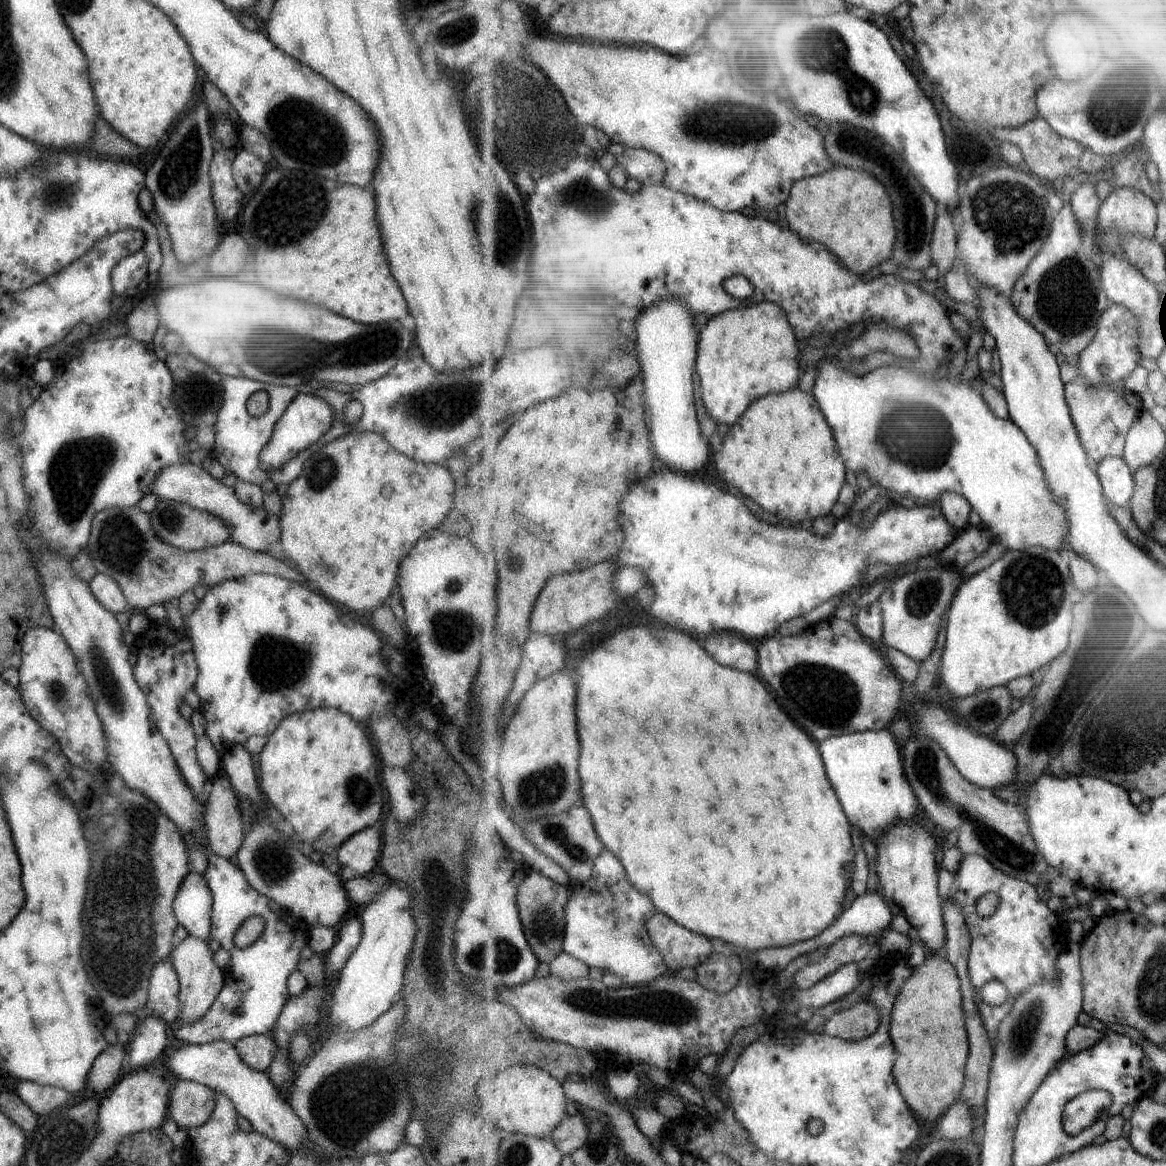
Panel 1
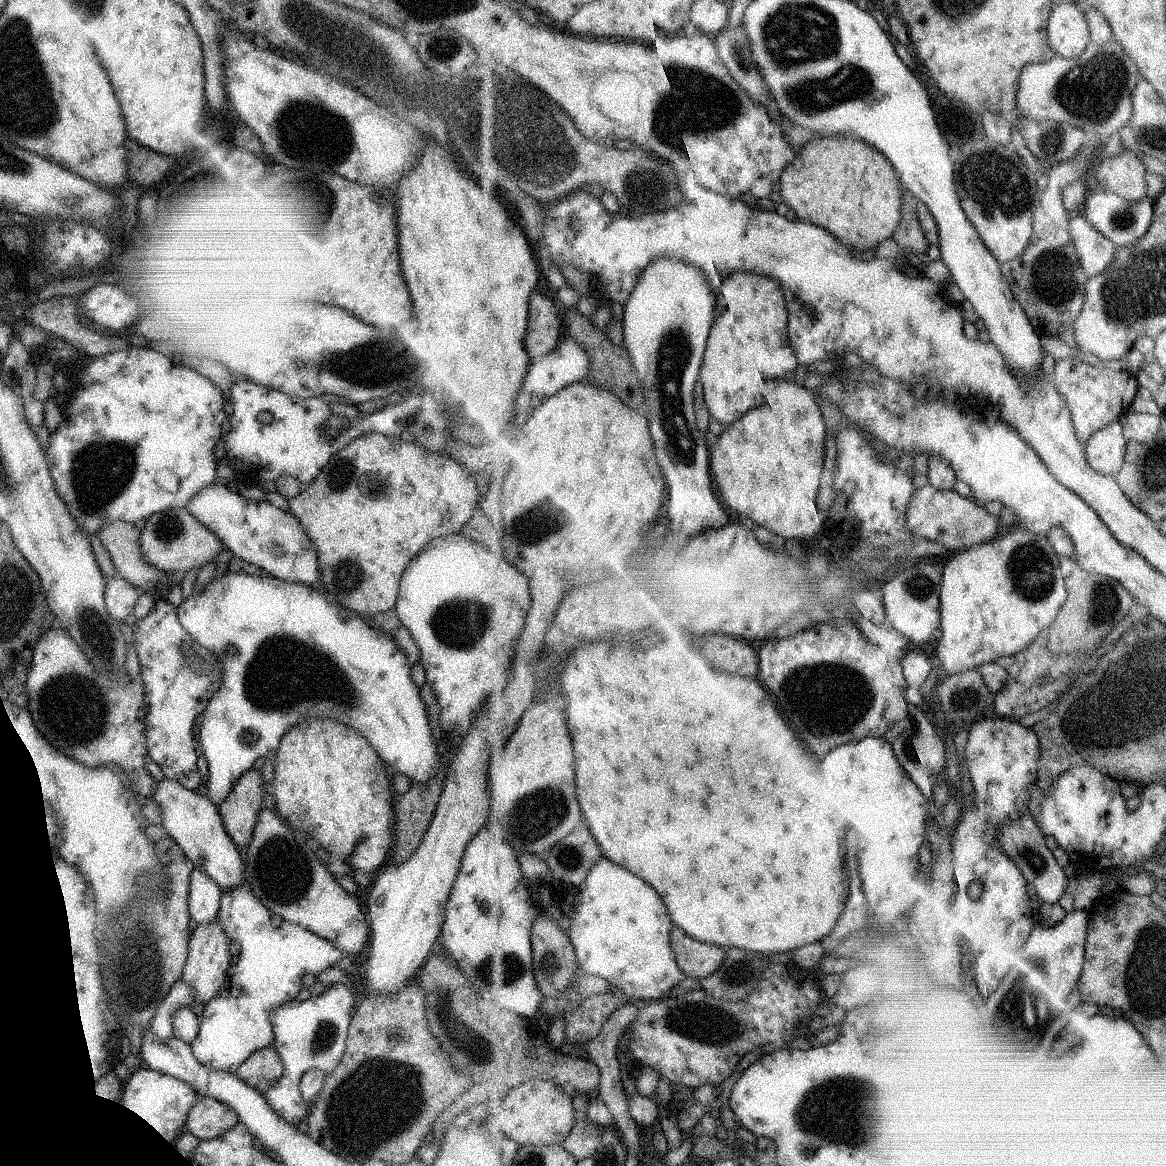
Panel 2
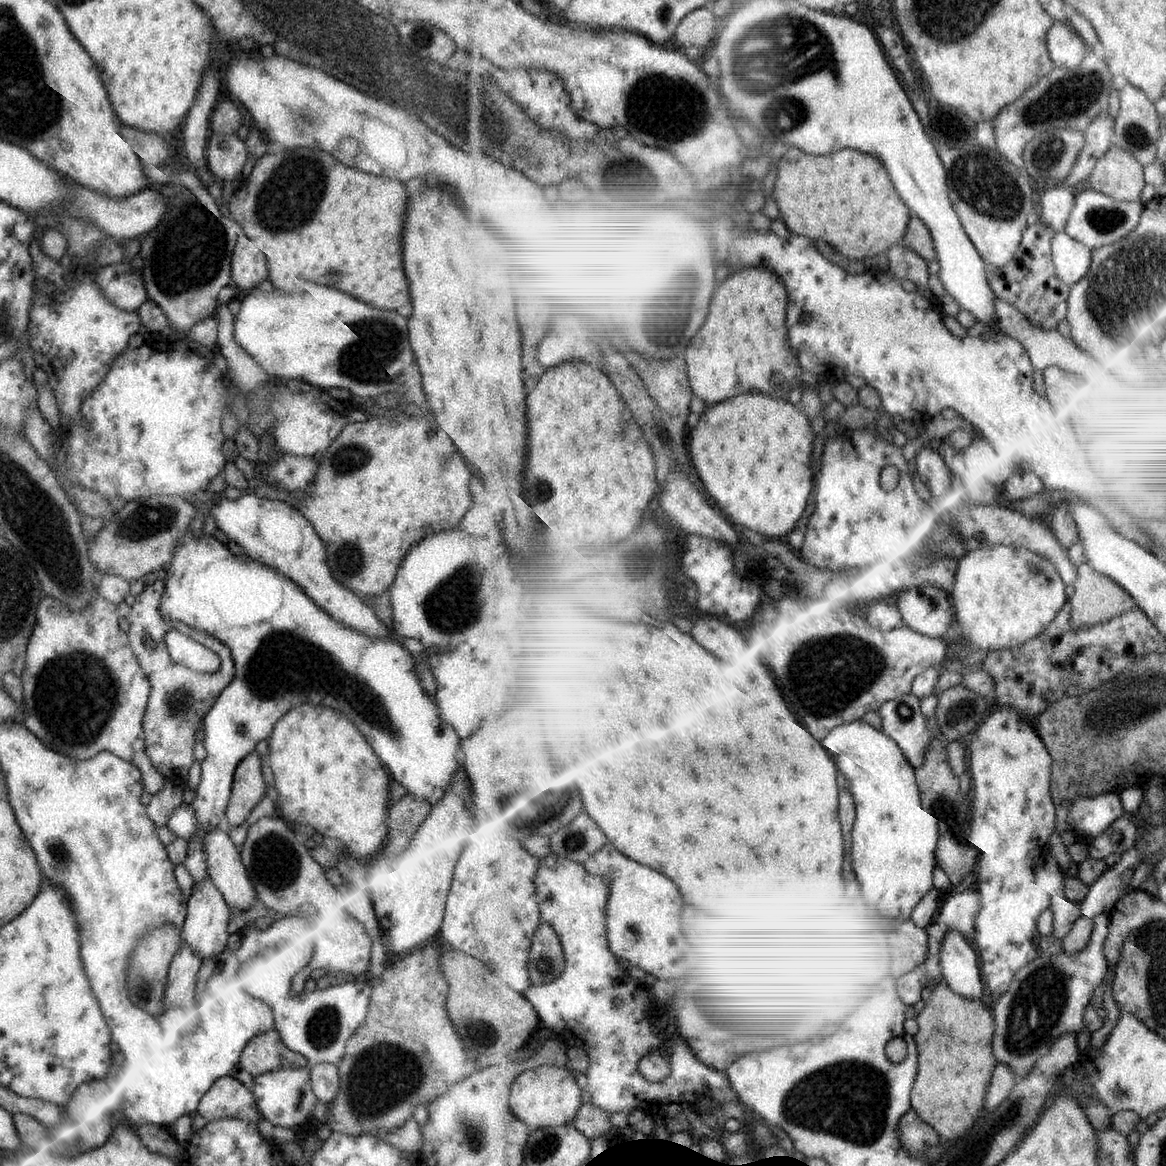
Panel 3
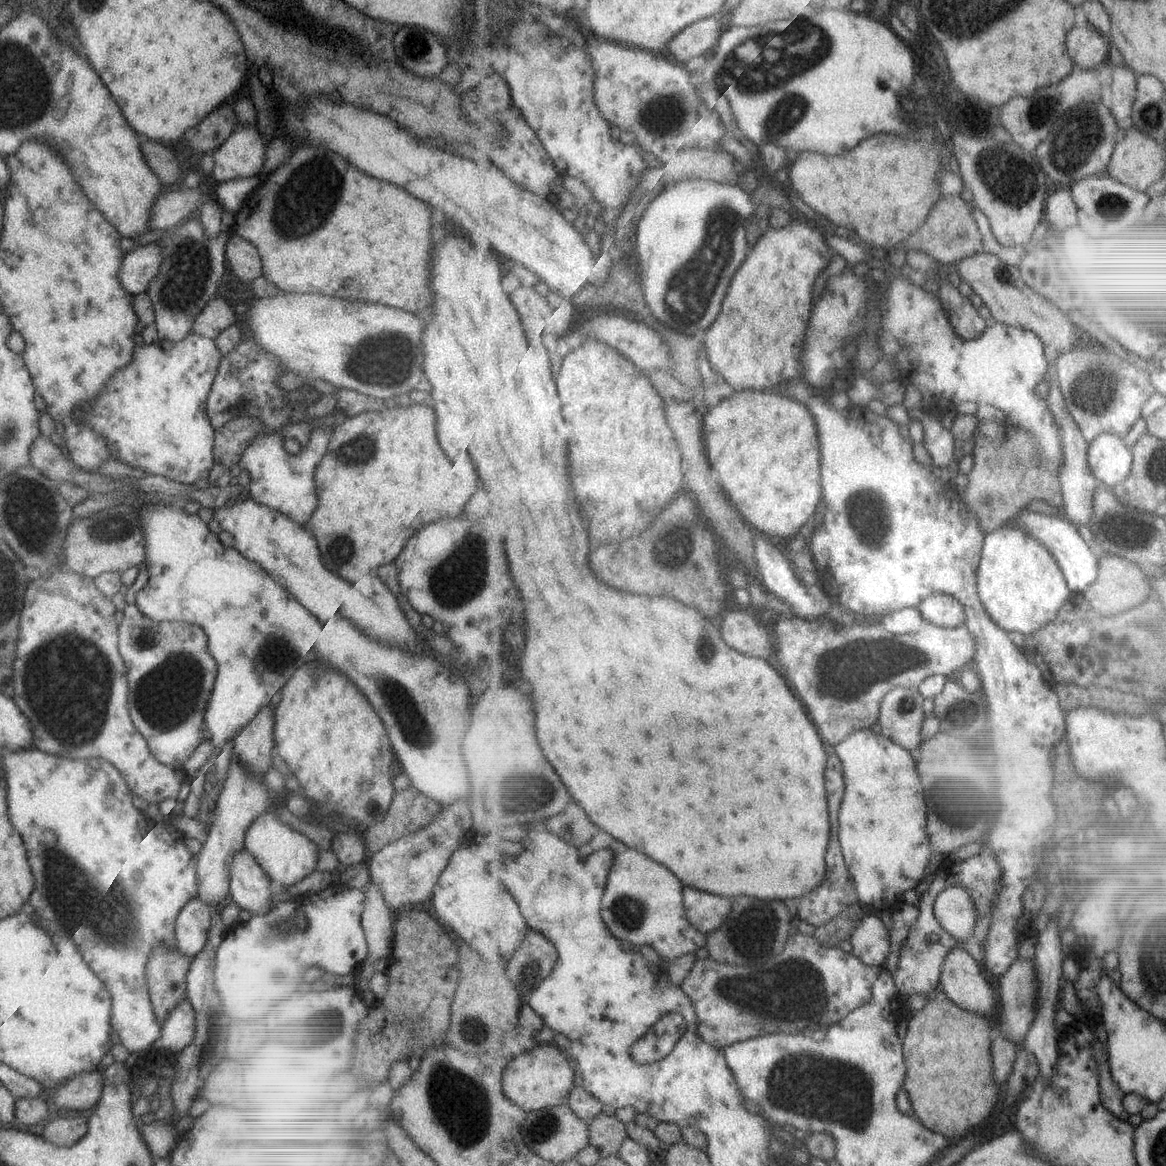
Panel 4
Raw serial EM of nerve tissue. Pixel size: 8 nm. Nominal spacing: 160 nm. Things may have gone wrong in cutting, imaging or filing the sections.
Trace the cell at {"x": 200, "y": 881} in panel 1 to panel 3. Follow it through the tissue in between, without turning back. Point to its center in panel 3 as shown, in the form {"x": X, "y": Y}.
{"x": 285, "y": 651}

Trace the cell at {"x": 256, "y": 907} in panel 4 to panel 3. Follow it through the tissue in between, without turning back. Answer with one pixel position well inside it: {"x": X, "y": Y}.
{"x": 224, "y": 866}

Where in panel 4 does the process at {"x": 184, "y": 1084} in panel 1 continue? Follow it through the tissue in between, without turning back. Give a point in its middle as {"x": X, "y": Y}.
{"x": 224, "y": 1086}

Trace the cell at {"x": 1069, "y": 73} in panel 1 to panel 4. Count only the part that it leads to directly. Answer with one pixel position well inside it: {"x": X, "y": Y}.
{"x": 1088, "y": 49}

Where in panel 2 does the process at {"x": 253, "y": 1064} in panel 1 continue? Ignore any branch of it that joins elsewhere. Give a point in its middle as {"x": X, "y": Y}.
{"x": 261, "y": 1070}

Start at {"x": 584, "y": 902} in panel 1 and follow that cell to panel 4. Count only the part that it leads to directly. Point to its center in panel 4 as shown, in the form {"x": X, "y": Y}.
{"x": 643, "y": 902}

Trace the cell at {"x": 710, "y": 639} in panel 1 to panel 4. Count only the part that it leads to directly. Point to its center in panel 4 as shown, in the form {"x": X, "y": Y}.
{"x": 744, "y": 634}

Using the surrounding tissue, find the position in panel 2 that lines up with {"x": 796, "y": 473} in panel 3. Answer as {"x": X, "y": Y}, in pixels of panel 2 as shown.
{"x": 802, "y": 460}

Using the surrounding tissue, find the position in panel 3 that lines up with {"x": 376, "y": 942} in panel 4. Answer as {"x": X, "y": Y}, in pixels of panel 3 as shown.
{"x": 384, "y": 953}

